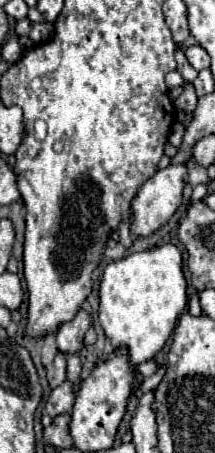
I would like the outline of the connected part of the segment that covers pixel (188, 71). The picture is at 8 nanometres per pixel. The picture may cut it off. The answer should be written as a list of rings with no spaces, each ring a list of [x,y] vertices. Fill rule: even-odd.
[[[176,47],[176,63],[178,63],[178,73],[184,77],[184,81],[192,83],[192,81],[196,79],[198,71],[188,63],[188,59],[186,59],[186,55],[184,55],[184,49],[178,49],[178,47]]]

